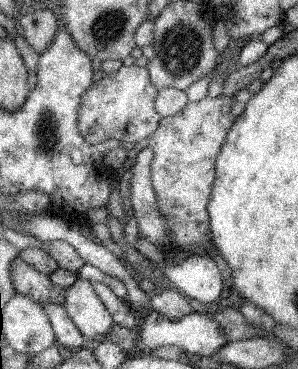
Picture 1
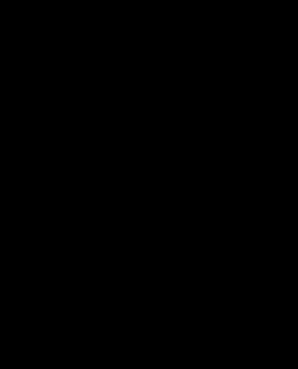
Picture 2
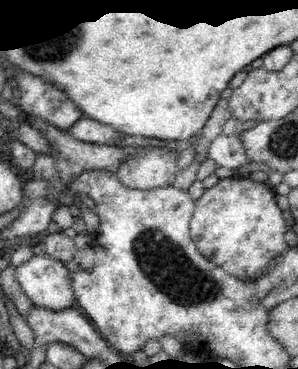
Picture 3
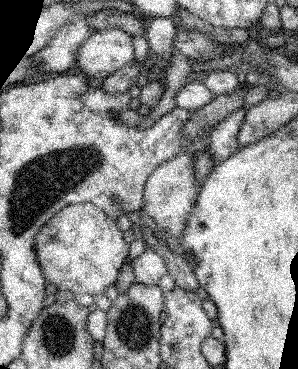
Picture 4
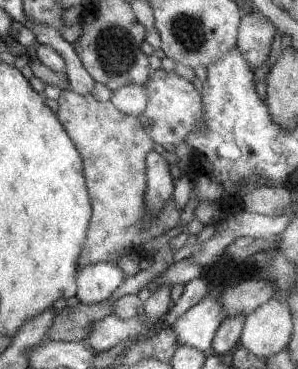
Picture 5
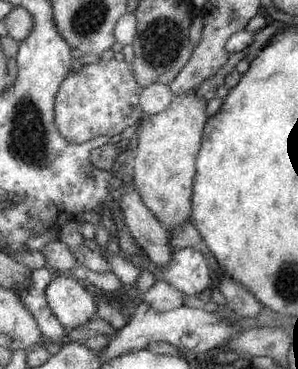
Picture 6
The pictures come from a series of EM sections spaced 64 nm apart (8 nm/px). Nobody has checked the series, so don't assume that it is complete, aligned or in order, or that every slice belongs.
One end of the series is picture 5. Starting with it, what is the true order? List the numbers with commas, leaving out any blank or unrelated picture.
5, 1, 6, 4, 3

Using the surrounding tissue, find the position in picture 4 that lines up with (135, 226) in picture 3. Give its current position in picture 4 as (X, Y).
(115, 156)

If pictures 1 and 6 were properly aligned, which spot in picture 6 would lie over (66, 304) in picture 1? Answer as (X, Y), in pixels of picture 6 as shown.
(53, 301)

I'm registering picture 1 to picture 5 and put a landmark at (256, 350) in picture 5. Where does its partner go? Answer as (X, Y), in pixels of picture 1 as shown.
(41, 350)

